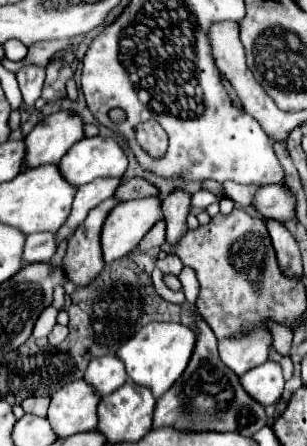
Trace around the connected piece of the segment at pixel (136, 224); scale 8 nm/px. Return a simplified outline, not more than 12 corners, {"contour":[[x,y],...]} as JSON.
{"contour":[[159,197],[119,203],[103,225],[103,259],[129,255],[163,219]]}

